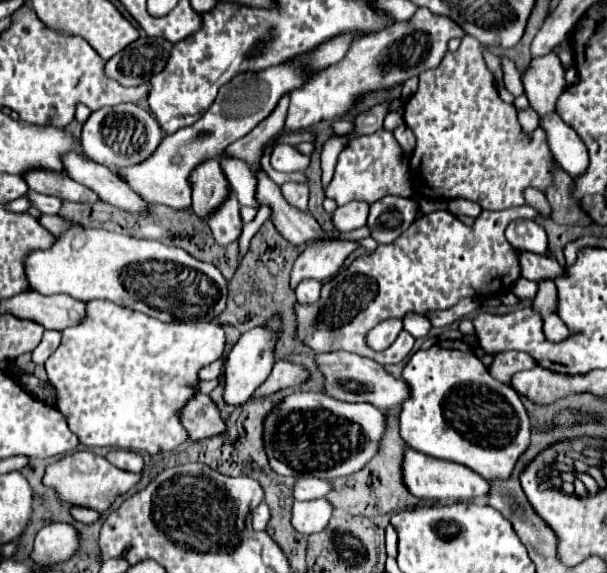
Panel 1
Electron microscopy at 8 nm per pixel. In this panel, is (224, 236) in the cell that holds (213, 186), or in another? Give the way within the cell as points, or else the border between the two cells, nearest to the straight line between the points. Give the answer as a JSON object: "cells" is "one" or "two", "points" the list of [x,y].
{"cells":"two","points":[[206,220],[213,212],[216,212],[216,209],[220,208],[220,205],[223,205],[223,202],[227,200],[228,195],[232,191]]}

